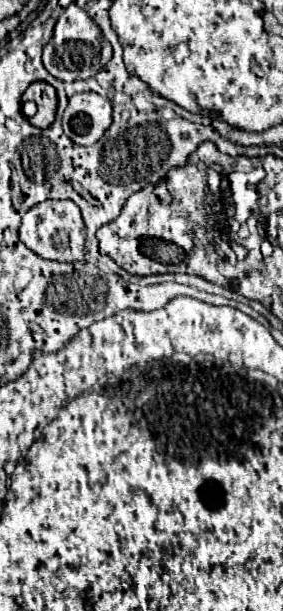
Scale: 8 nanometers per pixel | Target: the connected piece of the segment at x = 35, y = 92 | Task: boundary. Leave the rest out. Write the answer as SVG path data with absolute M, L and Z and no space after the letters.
M33 82L25 94L22 96L23 102L35 102L37 104L37 114L29 118L29 122L37 128L47 128L55 120L55 110L57 110L57 92L51 84L47 82Z

